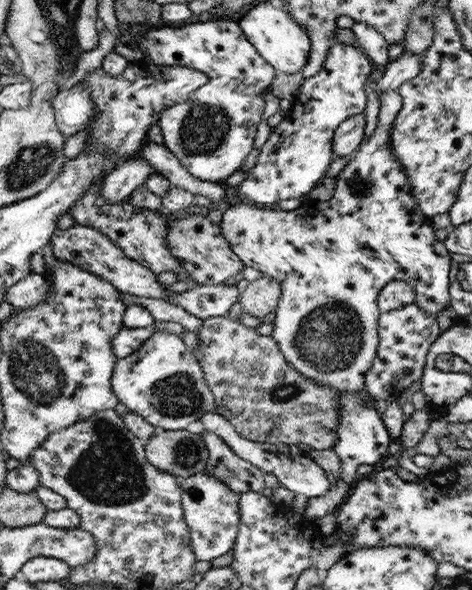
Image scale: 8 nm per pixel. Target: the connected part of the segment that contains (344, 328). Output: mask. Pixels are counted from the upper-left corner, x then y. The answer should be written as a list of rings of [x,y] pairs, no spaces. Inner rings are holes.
[[[388,90],[382,92],[379,95],[381,106],[379,108],[379,114],[377,117],[377,126],[374,133],[360,145],[360,150],[356,151],[356,156],[352,158],[348,165],[344,167],[343,171],[336,177],[334,195],[332,199],[324,202],[314,202],[304,208],[299,208],[294,211],[284,212],[277,210],[275,207],[259,207],[258,205],[246,205],[246,203],[238,203],[238,205],[232,205],[224,211],[221,221],[222,236],[226,239],[226,242],[230,245],[231,250],[238,255],[243,261],[245,266],[258,269],[263,274],[272,276],[276,281],[279,281],[281,285],[281,297],[275,310],[276,317],[273,321],[274,329],[272,337],[275,338],[279,344],[286,360],[293,366],[296,366],[297,370],[305,374],[312,381],[317,381],[320,385],[329,385],[333,389],[337,389],[341,393],[341,415],[340,425],[338,425],[338,441],[335,445],[334,452],[339,455],[341,459],[341,477],[337,481],[332,482],[332,486],[328,492],[320,497],[309,498],[309,504],[305,509],[305,515],[309,519],[318,517],[324,517],[336,509],[338,502],[344,501],[348,498],[348,495],[352,491],[354,474],[360,465],[374,465],[378,461],[382,461],[389,454],[389,445],[393,442],[392,436],[389,433],[388,426],[384,420],[380,417],[376,409],[371,408],[371,405],[367,402],[367,391],[365,390],[365,375],[369,371],[370,366],[373,364],[374,359],[377,356],[377,347],[380,344],[380,337],[378,326],[380,324],[381,311],[377,303],[377,298],[380,296],[381,289],[394,280],[407,281],[413,288],[417,295],[414,305],[418,305],[420,309],[424,310],[426,314],[431,316],[440,315],[440,313],[446,313],[448,307],[450,307],[450,301],[452,295],[449,293],[450,285],[452,285],[451,278],[449,277],[449,271],[452,267],[452,253],[445,245],[438,241],[435,236],[435,229],[432,225],[430,217],[426,217],[422,214],[421,203],[418,203],[417,197],[413,194],[413,183],[410,183],[409,173],[406,171],[406,167],[402,166],[396,154],[394,154],[392,144],[392,131],[394,121],[397,119],[397,115],[403,108],[403,97],[397,91]],[[366,249],[370,249],[376,254],[376,257],[368,257],[364,254]]]

